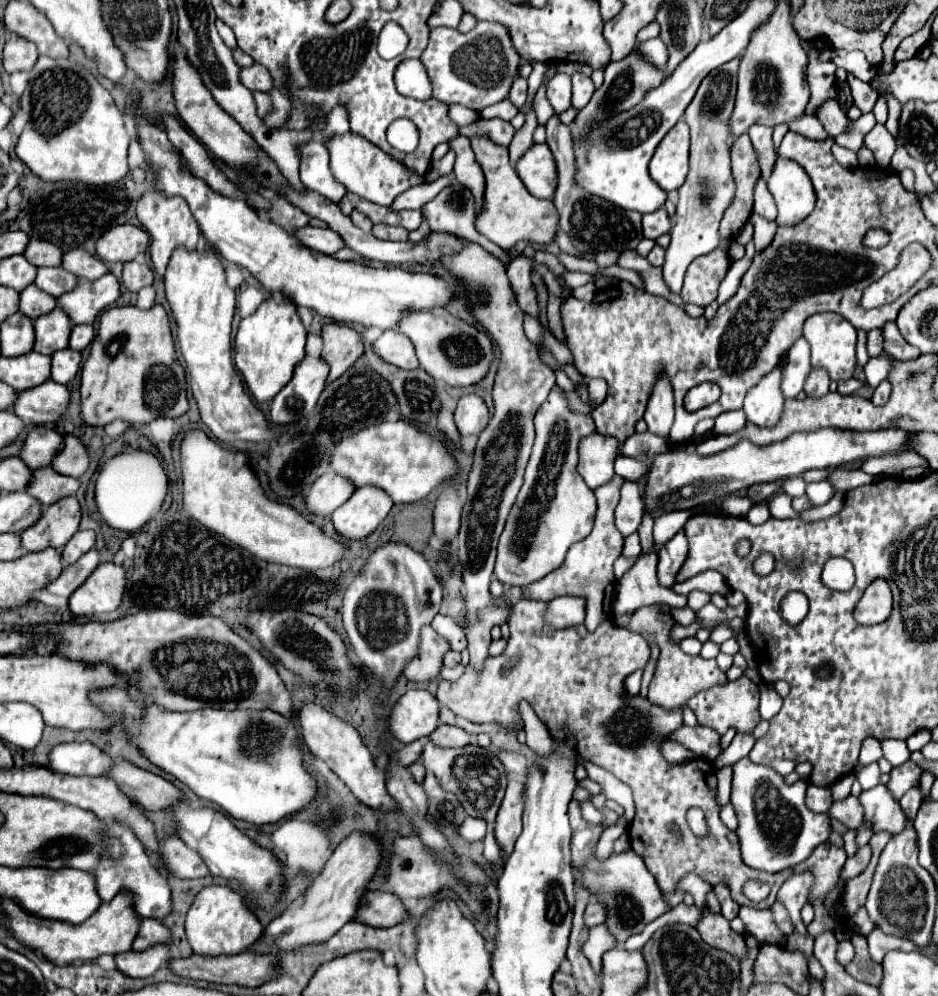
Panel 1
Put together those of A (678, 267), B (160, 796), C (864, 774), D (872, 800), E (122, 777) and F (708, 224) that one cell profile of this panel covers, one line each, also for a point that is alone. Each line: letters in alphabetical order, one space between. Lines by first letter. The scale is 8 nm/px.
A F
B E
C
D

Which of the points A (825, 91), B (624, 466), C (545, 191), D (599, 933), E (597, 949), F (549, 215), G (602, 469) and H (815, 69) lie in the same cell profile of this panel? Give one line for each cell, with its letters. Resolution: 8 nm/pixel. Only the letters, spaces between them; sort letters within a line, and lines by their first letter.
A H
B
C
D E
F
G

